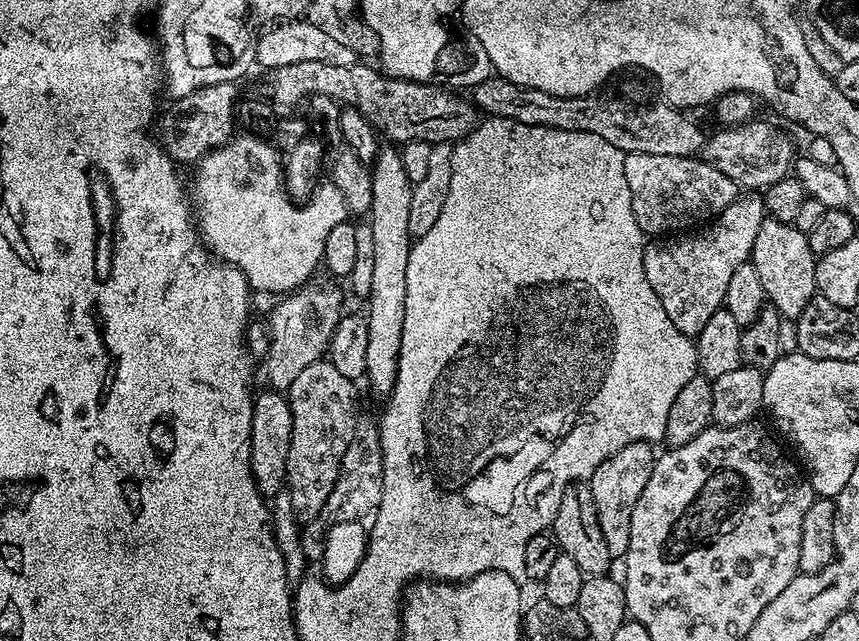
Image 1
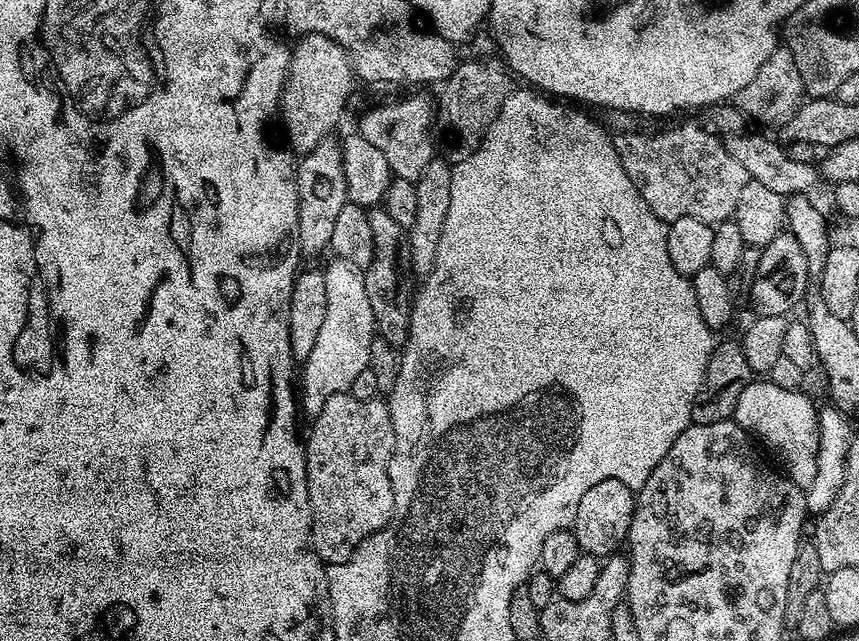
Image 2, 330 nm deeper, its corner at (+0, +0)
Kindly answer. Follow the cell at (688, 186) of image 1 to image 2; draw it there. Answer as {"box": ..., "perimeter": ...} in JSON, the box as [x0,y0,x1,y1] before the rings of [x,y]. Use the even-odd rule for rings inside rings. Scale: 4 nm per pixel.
{"box":[615,122,750,226],"perimeter":[[[699,122],[680,124],[665,132],[622,132],[615,142],[630,182],[658,219],[698,218],[698,222],[715,226],[735,217],[738,198],[750,177],[726,150],[724,140],[707,132]]]}

